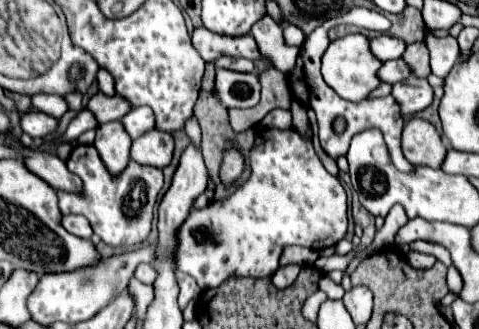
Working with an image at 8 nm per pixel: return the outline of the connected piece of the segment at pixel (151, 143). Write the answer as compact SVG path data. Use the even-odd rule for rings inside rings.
M149 130L141 138L133 140L131 158L139 164L165 168L173 158L173 136L161 130Z

